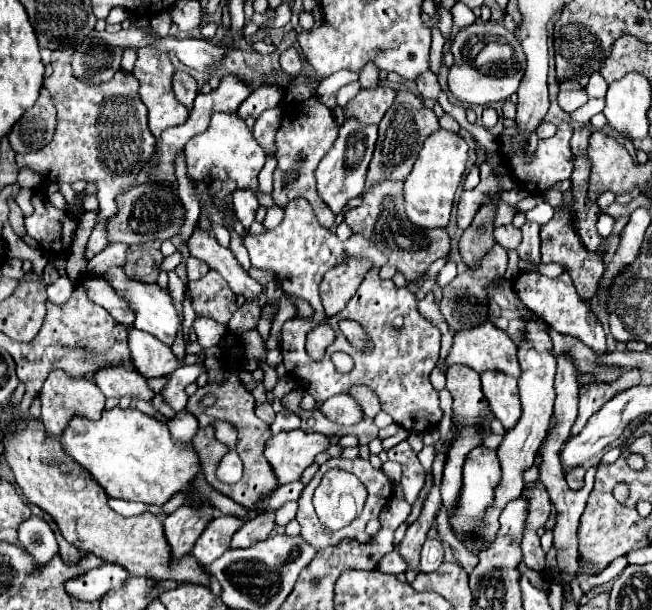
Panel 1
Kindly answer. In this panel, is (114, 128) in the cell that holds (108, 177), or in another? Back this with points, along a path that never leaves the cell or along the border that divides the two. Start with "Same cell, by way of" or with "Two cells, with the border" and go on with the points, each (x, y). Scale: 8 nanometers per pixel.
Same cell, by way of (113, 153)

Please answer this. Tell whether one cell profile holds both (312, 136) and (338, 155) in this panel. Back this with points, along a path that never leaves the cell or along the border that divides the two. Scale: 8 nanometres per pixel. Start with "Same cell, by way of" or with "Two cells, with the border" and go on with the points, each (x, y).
Two cells, with the border (330, 209), (326, 208), (325, 204), (322, 204), (322, 199), (318, 196), (314, 174), (321, 159), (325, 157), (329, 149), (335, 144), (340, 126)

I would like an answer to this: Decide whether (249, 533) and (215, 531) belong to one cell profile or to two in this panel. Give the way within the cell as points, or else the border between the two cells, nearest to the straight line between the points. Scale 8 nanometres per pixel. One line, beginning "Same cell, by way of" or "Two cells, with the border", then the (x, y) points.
Two cells, with the border (230, 548), (230, 542), (233, 538), (233, 535), (248, 521), (248, 519)

